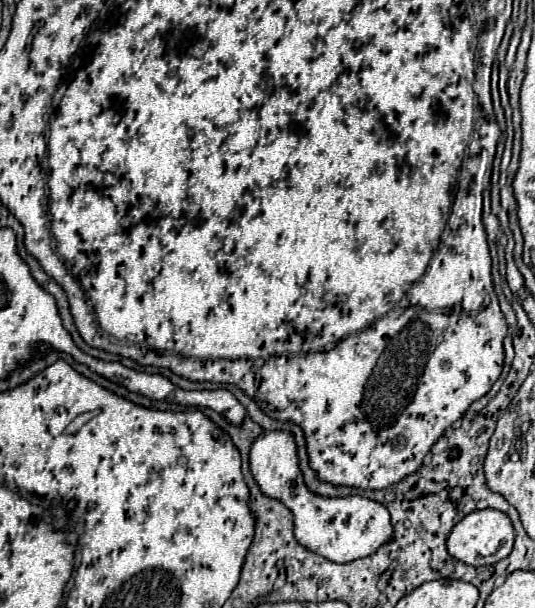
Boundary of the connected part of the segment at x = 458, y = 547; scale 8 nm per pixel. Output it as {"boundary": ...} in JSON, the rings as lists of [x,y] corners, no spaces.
{"boundary":[[[487,508],[487,510],[475,510],[467,514],[461,522],[457,522],[457,526],[453,526],[447,538],[447,550],[449,550],[449,556],[453,556],[463,564],[487,566],[509,556],[513,548],[513,540],[515,540],[515,530],[511,520],[503,512]]]}

